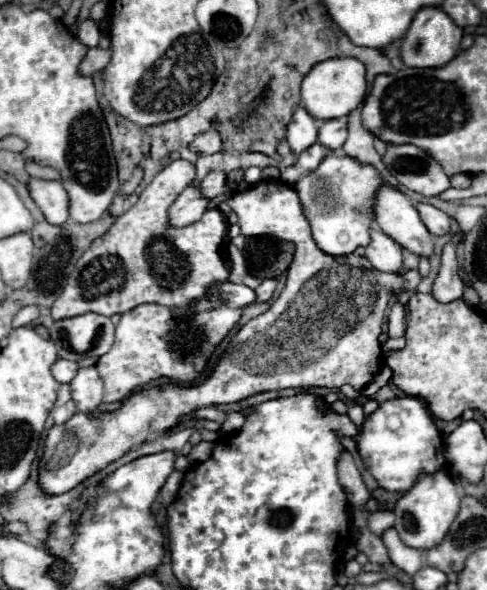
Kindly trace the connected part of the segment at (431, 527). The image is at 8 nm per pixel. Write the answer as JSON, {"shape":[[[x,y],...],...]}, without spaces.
{"shape":[[[437,470],[435,474],[419,474],[415,484],[397,500],[393,508],[395,530],[411,548],[433,548],[445,538],[449,526],[453,524],[459,512],[459,502],[461,496],[457,492],[457,482],[447,470]]]}

